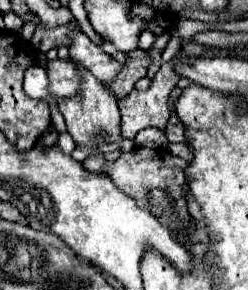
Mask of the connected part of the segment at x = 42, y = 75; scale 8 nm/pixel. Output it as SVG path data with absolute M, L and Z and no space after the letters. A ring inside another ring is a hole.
M41 66L29 68L25 72L25 92L31 98L39 98L45 102L53 100L55 104L59 104L59 98L53 96L53 92L49 92L49 78L47 78L45 68L41 68Z

